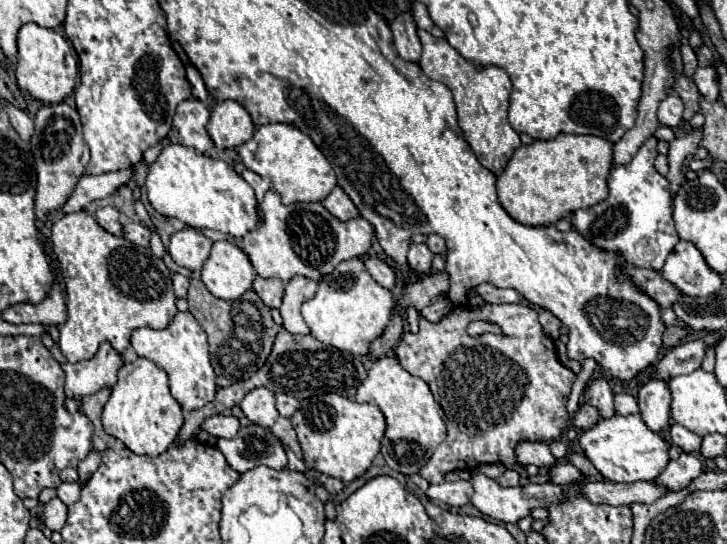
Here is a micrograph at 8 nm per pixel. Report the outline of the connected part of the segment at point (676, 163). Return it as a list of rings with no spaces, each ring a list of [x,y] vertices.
[[[692,128],[690,134],[680,136],[670,142],[670,152],[668,152],[670,170],[666,174],[666,180],[668,180],[668,190],[672,198],[676,198],[680,186],[686,182],[688,164],[692,162],[700,146],[700,140],[702,140],[702,128]]]

